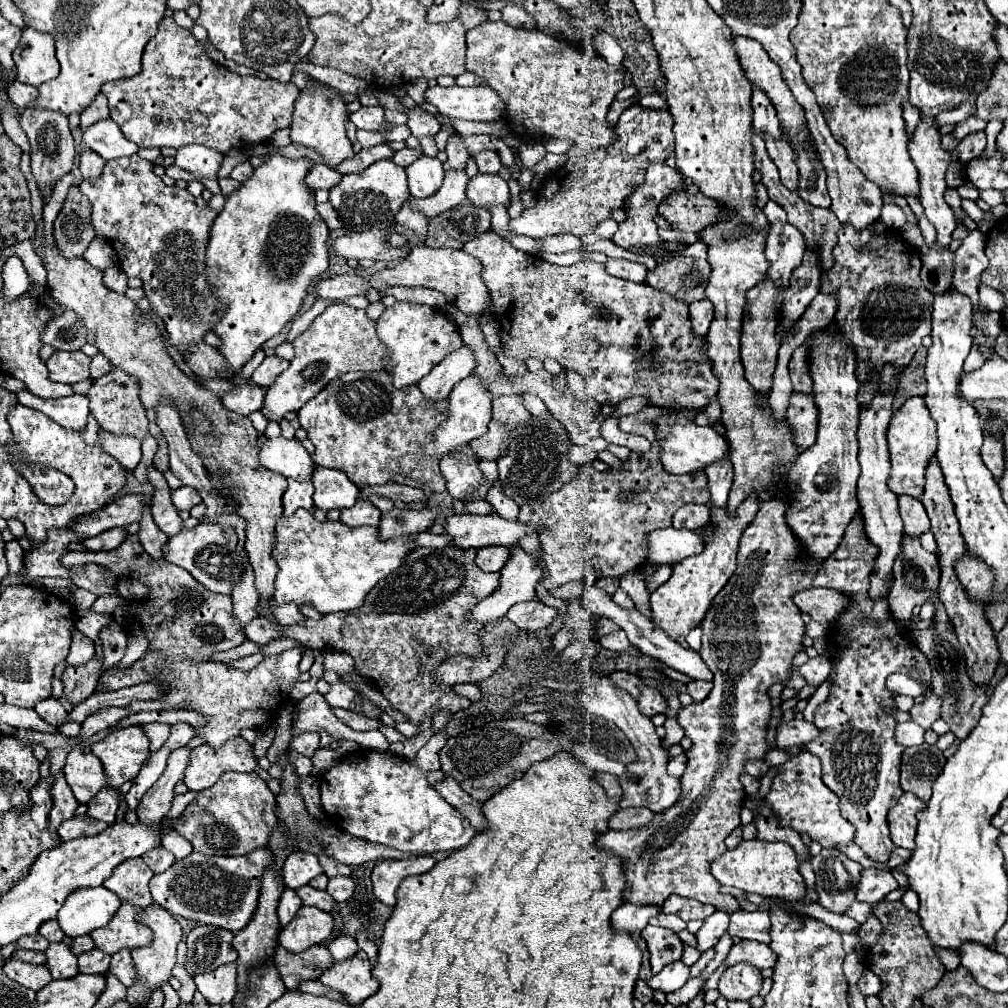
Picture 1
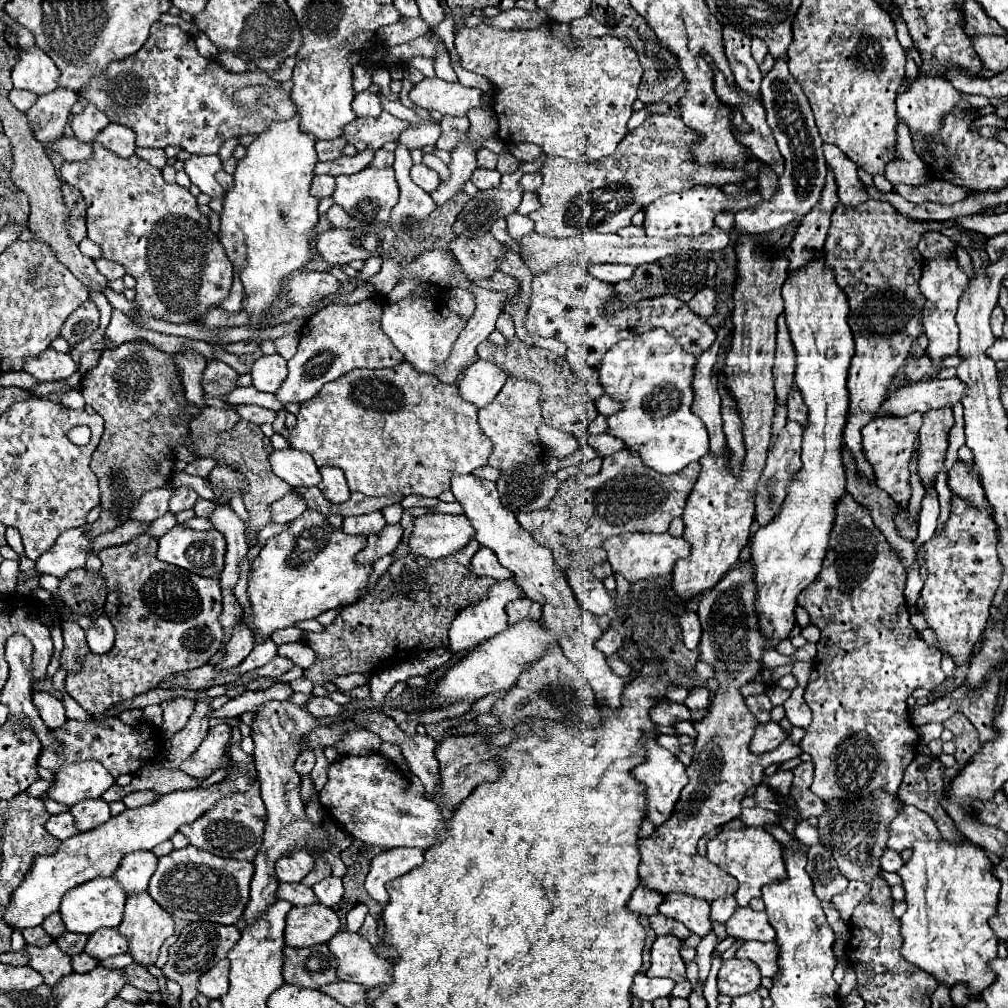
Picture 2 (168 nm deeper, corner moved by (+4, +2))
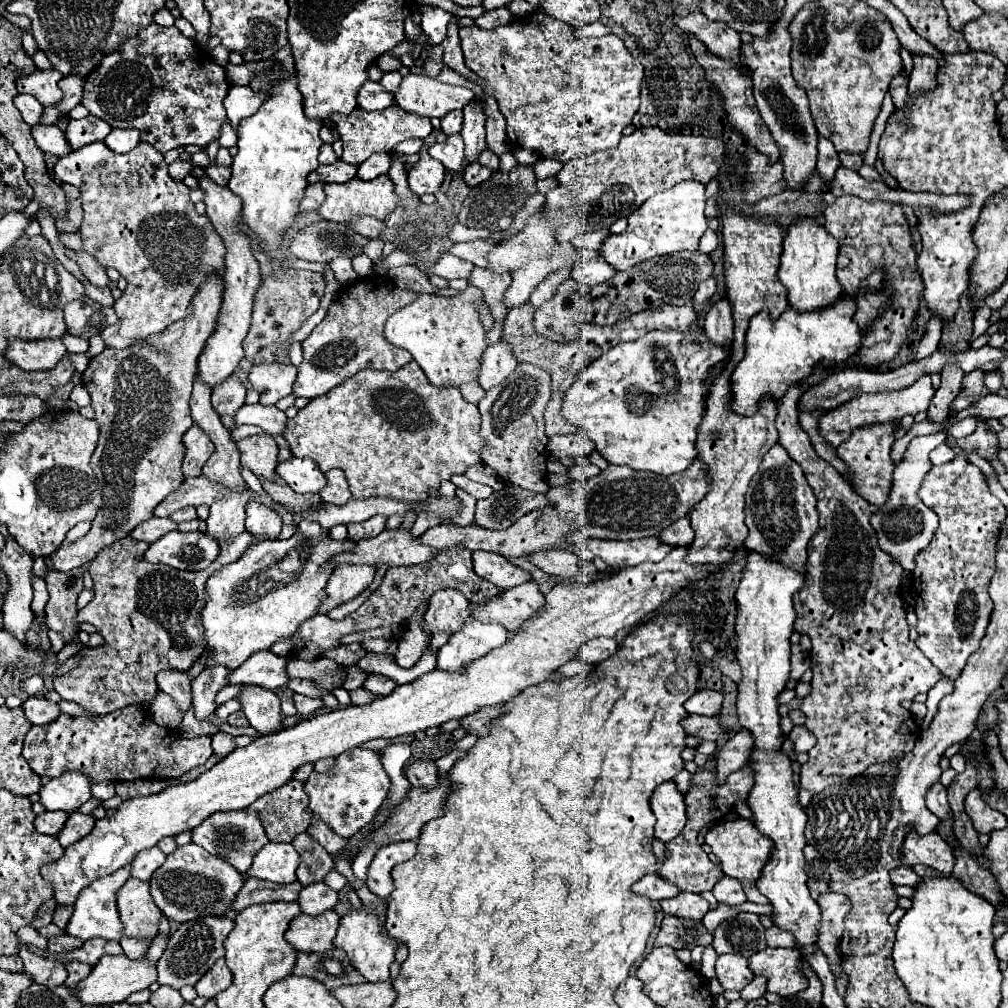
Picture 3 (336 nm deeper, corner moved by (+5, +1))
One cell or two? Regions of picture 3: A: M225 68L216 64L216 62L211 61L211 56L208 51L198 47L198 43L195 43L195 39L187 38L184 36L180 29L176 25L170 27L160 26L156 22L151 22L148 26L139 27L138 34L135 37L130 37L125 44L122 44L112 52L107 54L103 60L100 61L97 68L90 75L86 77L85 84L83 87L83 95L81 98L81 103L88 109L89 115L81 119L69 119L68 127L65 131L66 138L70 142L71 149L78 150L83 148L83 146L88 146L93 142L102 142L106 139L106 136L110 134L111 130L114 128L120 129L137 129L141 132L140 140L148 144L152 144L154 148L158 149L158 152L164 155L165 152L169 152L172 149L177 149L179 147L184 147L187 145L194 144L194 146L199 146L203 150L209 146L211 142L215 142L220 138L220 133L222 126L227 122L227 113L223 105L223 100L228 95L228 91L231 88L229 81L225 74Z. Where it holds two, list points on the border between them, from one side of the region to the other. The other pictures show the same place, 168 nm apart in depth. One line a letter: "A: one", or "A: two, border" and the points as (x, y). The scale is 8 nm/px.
A: two, border (89, 114), (92, 113), (100, 117), (113, 128)

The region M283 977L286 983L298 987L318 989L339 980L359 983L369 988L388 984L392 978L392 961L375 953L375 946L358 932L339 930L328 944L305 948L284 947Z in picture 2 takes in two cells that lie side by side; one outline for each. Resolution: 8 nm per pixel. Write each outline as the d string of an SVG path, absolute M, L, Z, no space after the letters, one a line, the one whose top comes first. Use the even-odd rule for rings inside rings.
M339 930L328 941L328 948L337 959L341 981L374 988L392 980L392 961L377 955L375 946L358 932Z
M328 944L305 948L284 947L283 977L286 983L298 987L318 989L339 982L337 959Z

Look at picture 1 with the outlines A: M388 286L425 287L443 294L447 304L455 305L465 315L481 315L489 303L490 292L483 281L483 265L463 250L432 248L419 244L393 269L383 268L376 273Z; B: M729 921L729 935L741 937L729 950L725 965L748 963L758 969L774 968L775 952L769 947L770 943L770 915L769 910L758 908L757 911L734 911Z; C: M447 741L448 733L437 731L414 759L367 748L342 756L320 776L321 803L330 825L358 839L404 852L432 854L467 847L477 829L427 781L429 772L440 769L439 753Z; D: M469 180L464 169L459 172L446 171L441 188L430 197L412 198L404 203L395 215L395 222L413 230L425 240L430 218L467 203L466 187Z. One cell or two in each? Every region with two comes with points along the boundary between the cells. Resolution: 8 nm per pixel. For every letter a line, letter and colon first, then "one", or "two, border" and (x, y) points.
A: one
B: two, border (741, 940), (749, 938), (767, 944)
C: one
D: two, border (410, 201), (409, 206), (412, 209), (419, 211), (429, 218)

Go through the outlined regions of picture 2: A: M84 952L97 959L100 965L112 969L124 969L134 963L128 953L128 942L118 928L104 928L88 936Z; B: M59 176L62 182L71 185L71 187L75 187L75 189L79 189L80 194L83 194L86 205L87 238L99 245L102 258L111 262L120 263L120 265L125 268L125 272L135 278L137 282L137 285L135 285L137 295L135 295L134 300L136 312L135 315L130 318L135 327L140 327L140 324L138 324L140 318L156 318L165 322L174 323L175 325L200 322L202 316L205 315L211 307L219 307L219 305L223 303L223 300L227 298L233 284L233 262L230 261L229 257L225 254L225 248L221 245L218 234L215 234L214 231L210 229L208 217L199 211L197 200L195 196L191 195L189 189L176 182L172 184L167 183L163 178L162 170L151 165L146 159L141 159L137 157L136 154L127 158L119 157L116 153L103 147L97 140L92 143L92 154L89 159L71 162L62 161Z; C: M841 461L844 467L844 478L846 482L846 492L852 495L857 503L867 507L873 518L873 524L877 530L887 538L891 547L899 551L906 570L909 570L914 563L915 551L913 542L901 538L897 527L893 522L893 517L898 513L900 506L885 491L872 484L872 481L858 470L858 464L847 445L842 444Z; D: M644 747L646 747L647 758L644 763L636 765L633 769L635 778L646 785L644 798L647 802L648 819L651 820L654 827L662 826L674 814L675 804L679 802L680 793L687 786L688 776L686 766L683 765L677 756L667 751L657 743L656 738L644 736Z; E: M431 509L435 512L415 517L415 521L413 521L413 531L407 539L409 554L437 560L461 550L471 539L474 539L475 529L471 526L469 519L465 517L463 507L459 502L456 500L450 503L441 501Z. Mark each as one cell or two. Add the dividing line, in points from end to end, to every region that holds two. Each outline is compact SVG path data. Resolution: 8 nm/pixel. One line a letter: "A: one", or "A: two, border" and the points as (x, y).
A: two, border (127, 953), (125, 952), (99, 961)
B: one
C: one
D: one
E: two, border (434, 512), (449, 514), (463, 514)

